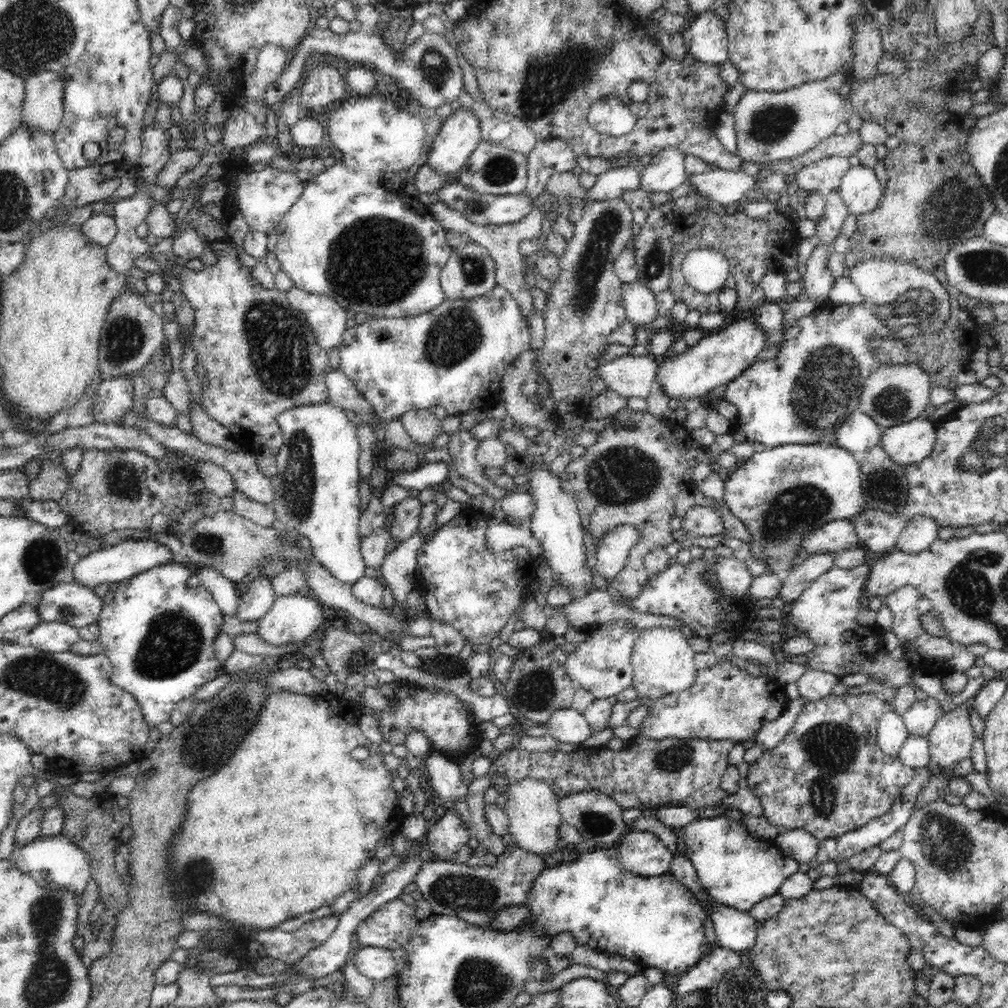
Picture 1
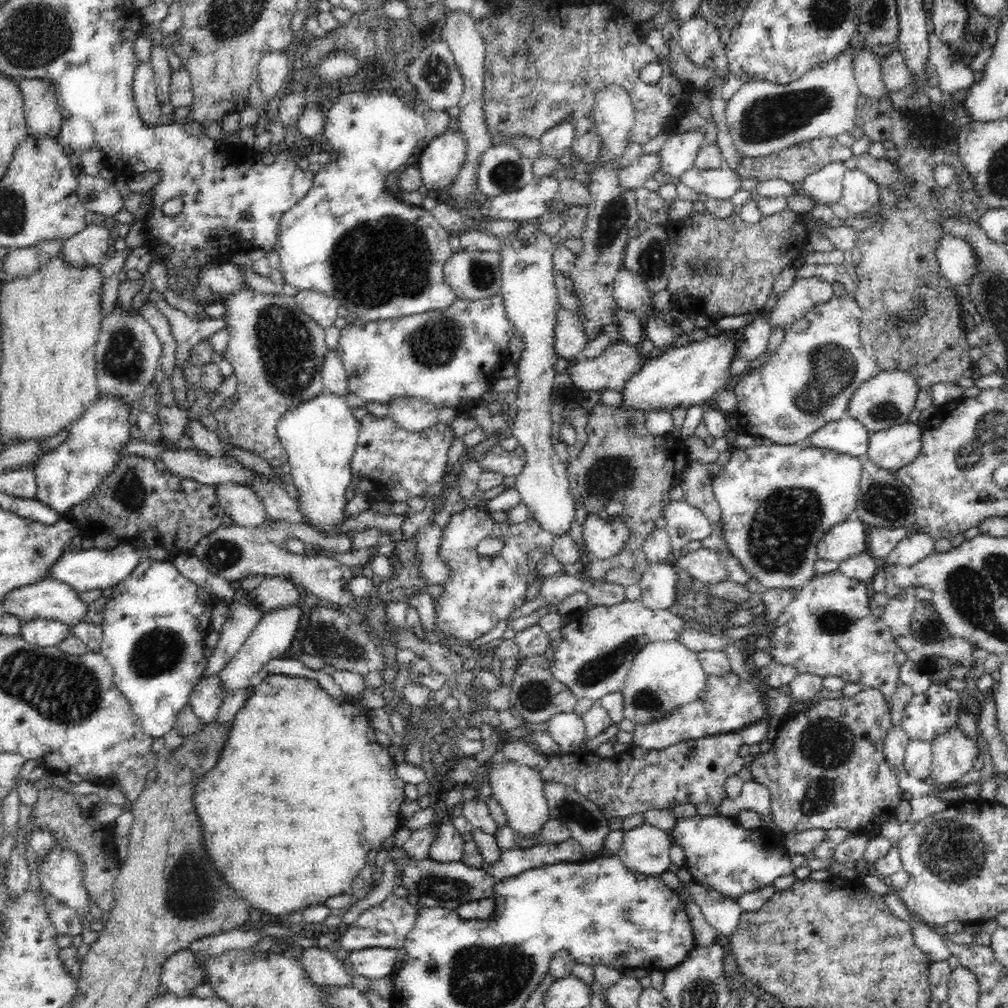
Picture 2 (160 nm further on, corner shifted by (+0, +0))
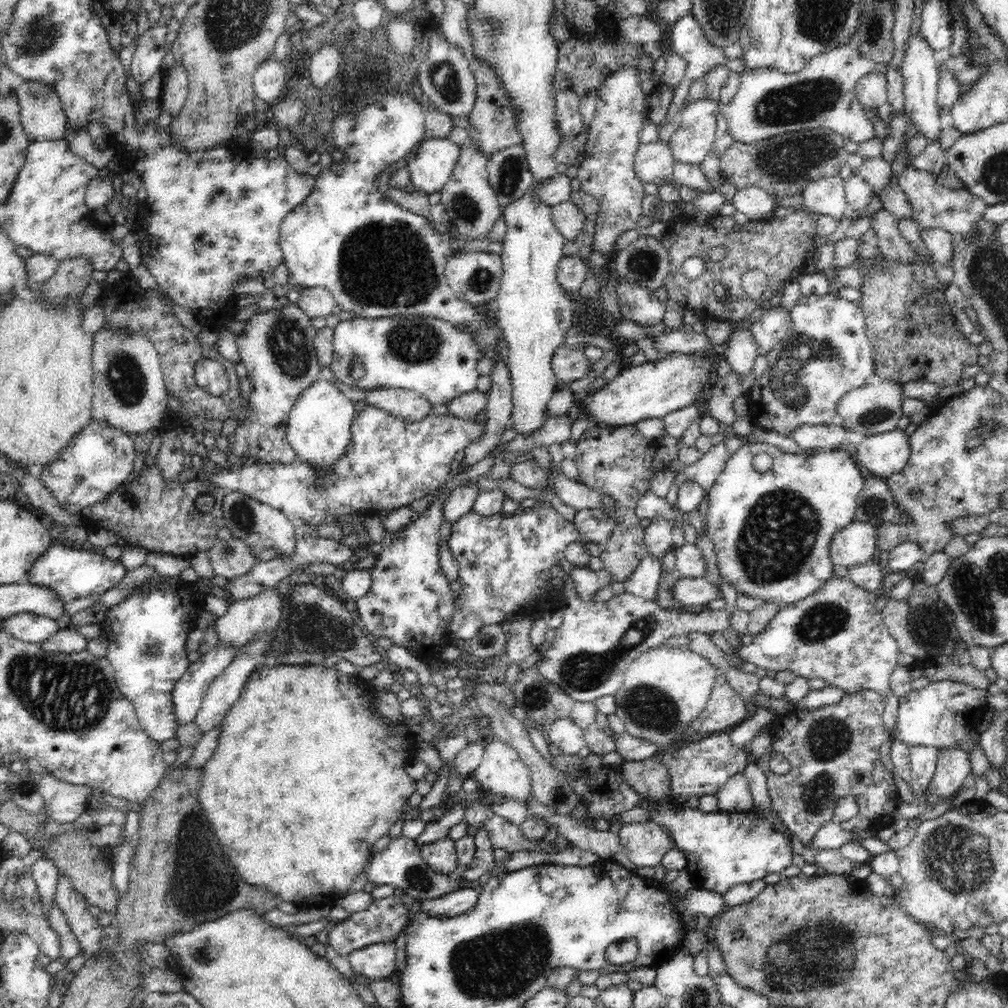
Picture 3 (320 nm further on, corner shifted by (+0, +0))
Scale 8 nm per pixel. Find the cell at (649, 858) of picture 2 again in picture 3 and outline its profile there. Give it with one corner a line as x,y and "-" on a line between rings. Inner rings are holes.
652,820
644,822
633,822
624,824
618,830
619,853
622,853
635,864
637,868
650,868
661,864
662,857
675,847
675,842
671,839
670,833
662,825
656,824

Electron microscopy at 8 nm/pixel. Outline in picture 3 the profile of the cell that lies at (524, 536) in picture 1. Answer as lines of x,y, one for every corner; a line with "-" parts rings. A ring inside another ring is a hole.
650,554
644,556
633,574
624,582
626,593
656,602
658,581
662,571
662,558

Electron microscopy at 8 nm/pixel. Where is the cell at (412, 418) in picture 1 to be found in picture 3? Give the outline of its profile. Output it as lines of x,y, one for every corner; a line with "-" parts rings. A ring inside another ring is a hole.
379,388
376,391
364,391
364,403
400,417
405,422
422,420
431,413
432,404
414,391
401,388

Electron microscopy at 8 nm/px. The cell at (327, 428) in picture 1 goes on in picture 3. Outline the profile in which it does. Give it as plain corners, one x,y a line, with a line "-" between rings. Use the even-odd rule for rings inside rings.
316,379
301,393
289,412
286,442
290,443
291,450
301,463
325,475
333,470
351,443
351,426
357,415
356,408
354,402
346,398
336,384
325,379

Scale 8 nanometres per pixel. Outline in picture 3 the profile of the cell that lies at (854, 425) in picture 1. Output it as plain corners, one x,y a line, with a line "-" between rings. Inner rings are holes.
841,424
802,425
789,436
802,449
836,450
837,446
858,439

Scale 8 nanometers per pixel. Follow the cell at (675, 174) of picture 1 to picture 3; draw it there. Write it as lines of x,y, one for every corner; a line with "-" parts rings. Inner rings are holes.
708,97
686,103
679,114
680,127
668,142
680,164
700,165
712,149
721,104

